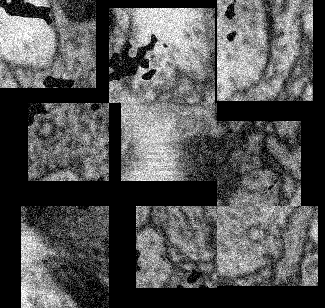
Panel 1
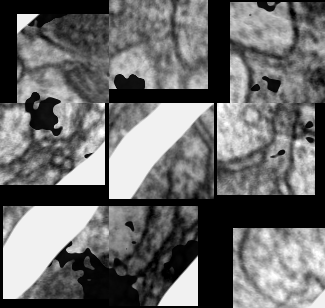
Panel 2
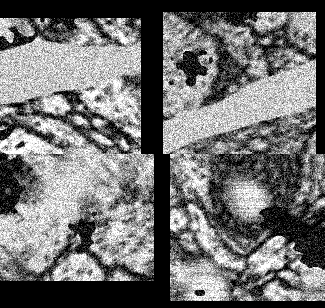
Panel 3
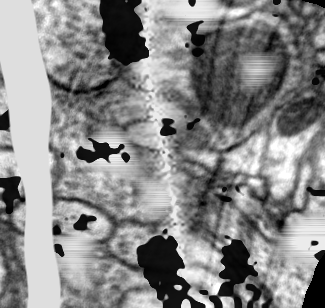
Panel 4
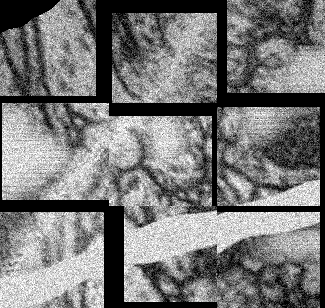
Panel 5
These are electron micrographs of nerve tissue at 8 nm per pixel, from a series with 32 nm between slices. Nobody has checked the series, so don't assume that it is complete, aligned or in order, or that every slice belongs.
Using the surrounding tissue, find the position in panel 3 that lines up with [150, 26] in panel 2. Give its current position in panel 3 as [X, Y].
[304, 123]

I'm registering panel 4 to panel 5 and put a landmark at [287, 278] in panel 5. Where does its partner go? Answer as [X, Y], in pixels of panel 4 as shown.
[256, 192]

